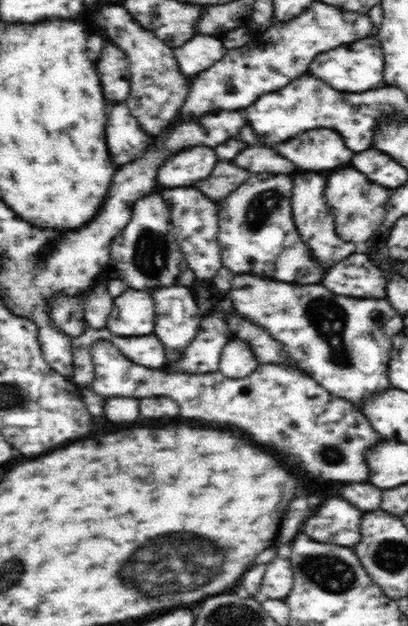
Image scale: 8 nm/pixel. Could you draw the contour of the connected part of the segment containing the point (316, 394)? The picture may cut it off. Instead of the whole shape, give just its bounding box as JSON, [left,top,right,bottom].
[88,341,381,483]

